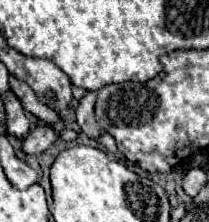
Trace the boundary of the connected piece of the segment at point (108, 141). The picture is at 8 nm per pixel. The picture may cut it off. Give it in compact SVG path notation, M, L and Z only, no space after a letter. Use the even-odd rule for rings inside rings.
M106 132L106 133L102 134L98 138L98 142L106 148L106 150L109 154L114 155L116 158L126 162L129 165L135 166L134 163L132 163L128 159L126 159L124 157L124 155L118 150L115 140L109 133Z

